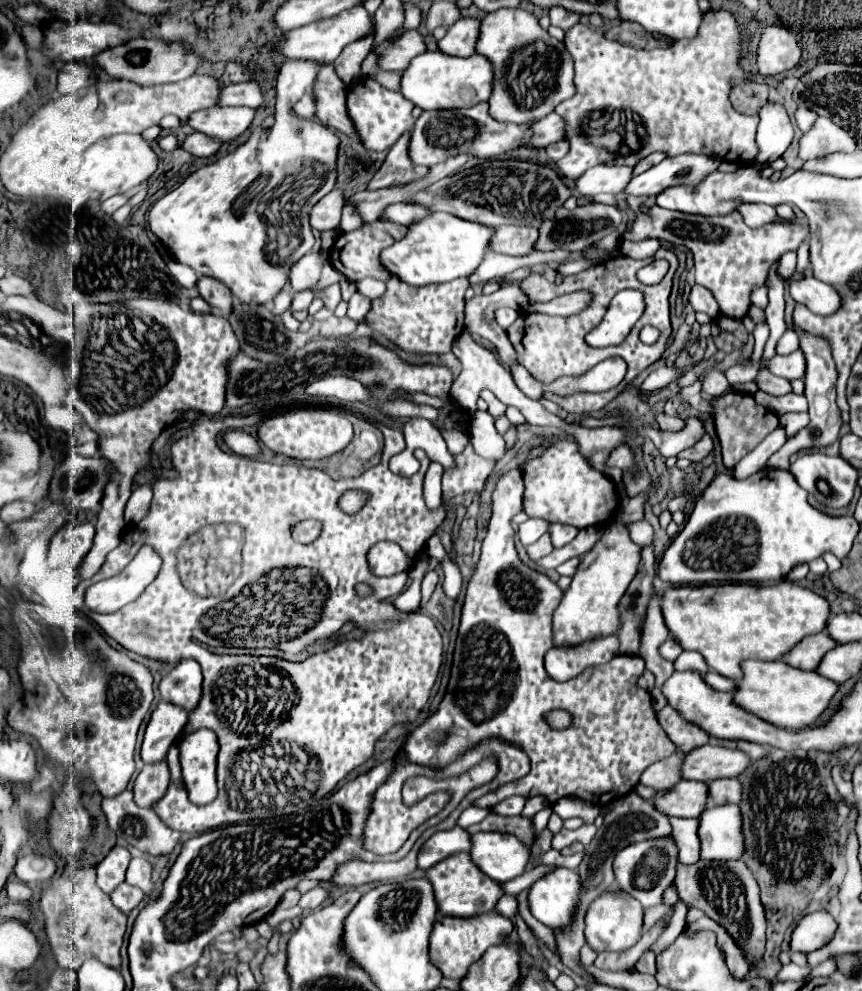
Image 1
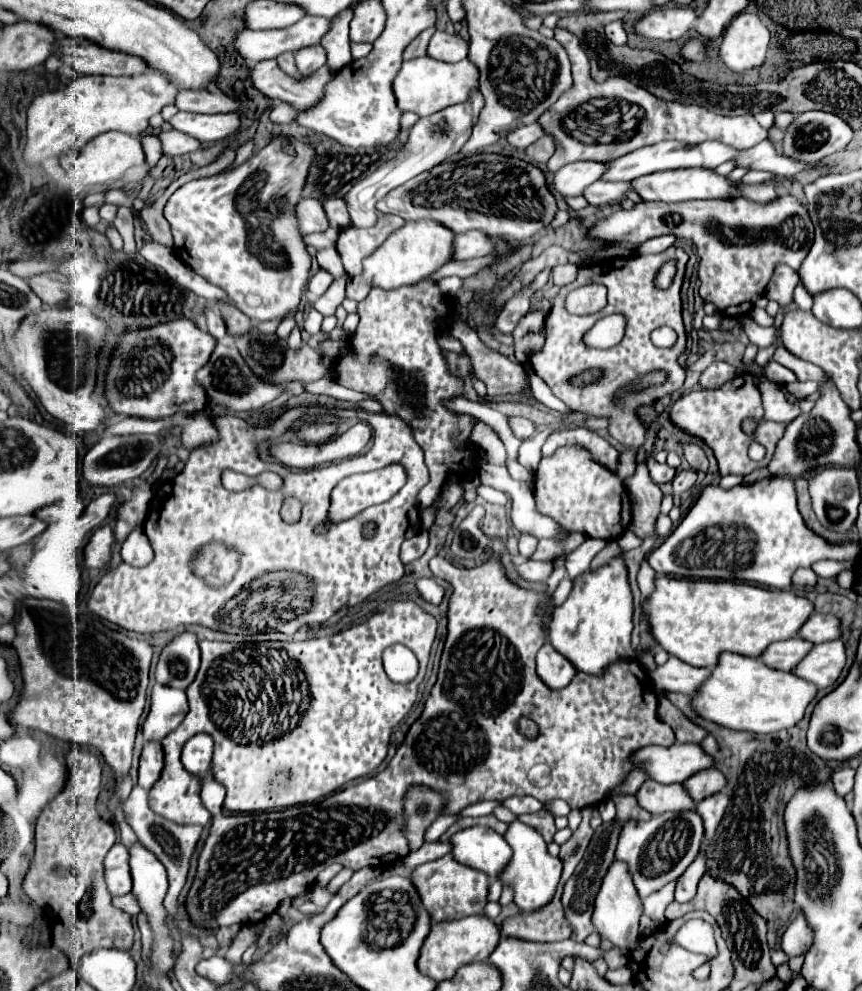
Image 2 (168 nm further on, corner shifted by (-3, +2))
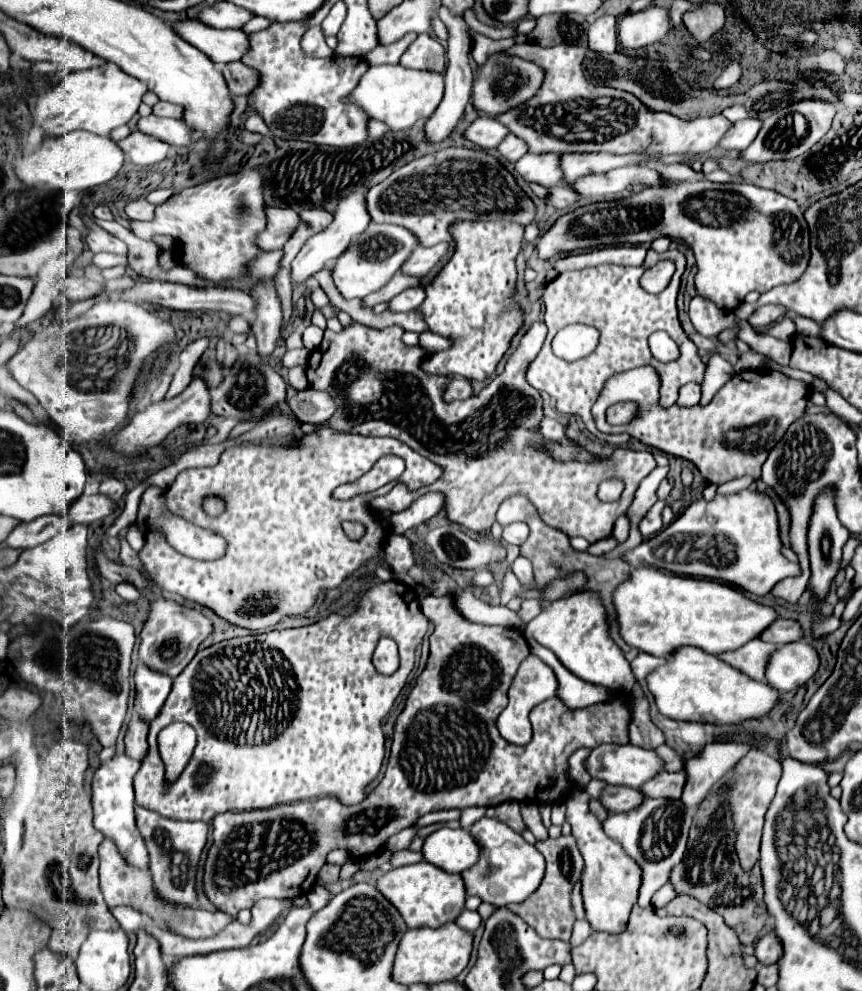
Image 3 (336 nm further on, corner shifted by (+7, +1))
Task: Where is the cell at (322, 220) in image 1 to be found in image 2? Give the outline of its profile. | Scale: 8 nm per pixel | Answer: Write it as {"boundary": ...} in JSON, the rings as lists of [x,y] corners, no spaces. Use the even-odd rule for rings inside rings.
{"boundary":[[[301,199],[299,207],[295,207],[295,217],[299,219],[299,233],[301,235],[325,231],[329,227],[323,205],[317,199]]]}

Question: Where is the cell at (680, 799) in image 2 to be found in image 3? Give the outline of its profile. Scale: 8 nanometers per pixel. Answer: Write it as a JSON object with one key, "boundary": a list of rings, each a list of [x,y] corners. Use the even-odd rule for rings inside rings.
{"boundary":[[[605,786],[601,794],[601,804],[609,812],[629,812],[645,802],[645,796],[637,788],[621,788],[621,786]]]}

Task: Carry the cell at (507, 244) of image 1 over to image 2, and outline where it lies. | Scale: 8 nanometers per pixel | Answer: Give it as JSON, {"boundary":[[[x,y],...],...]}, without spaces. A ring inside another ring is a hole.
{"boundary":[[[467,231],[467,233],[461,233],[455,237],[451,261],[465,261],[465,259],[483,257],[483,255],[489,255],[493,249],[495,249],[495,245],[485,233]]]}

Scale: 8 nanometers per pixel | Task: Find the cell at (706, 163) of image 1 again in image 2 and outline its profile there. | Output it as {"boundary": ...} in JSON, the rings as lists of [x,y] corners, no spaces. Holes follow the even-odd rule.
{"boundary":[[[595,181],[591,183],[591,187],[587,187],[587,191],[583,191],[583,197],[587,199],[589,205],[607,205],[613,201],[623,199],[623,195],[627,195],[631,191],[629,183],[613,183],[613,181]]]}

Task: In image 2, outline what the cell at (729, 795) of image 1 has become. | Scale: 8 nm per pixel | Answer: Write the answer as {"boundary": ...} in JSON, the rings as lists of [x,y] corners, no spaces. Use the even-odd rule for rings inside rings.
{"boundary":[[[703,769],[697,771],[695,775],[691,775],[691,779],[687,779],[687,783],[683,783],[687,795],[691,795],[691,799],[701,801],[707,795],[713,795],[717,791],[721,791],[725,787],[725,777],[719,769]]]}

